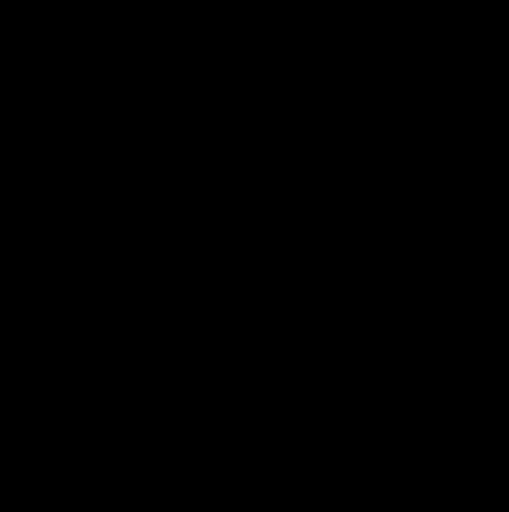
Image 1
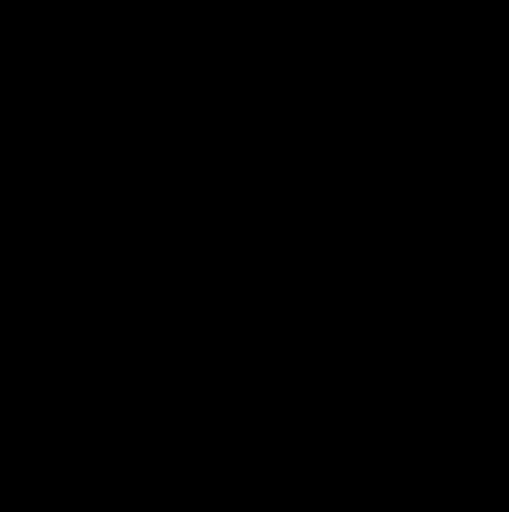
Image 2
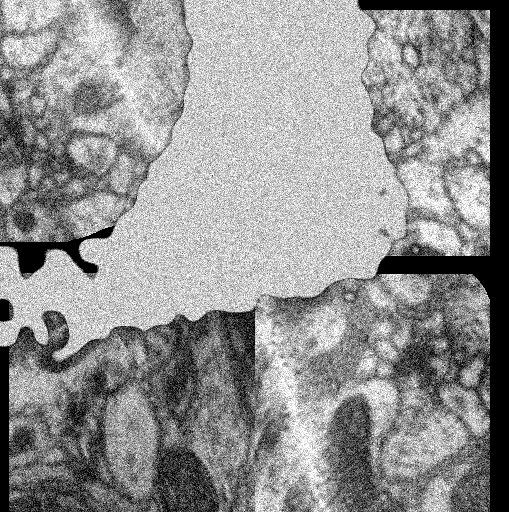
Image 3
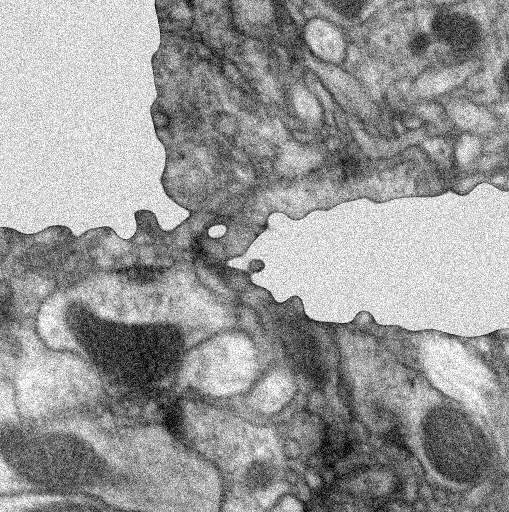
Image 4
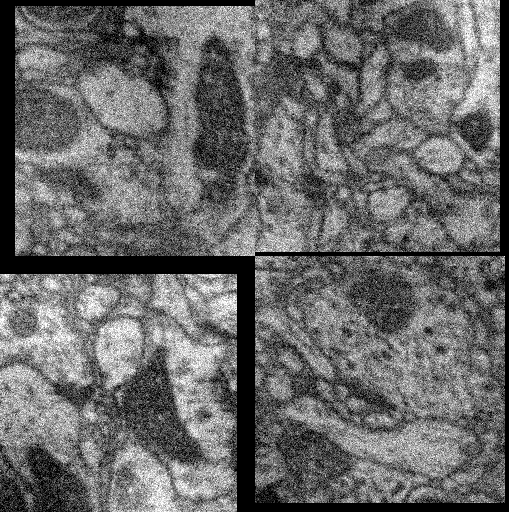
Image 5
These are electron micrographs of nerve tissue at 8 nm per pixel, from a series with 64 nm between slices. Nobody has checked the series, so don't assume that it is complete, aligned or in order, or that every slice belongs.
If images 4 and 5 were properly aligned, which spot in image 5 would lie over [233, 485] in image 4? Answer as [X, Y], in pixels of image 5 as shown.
[14, 354]

